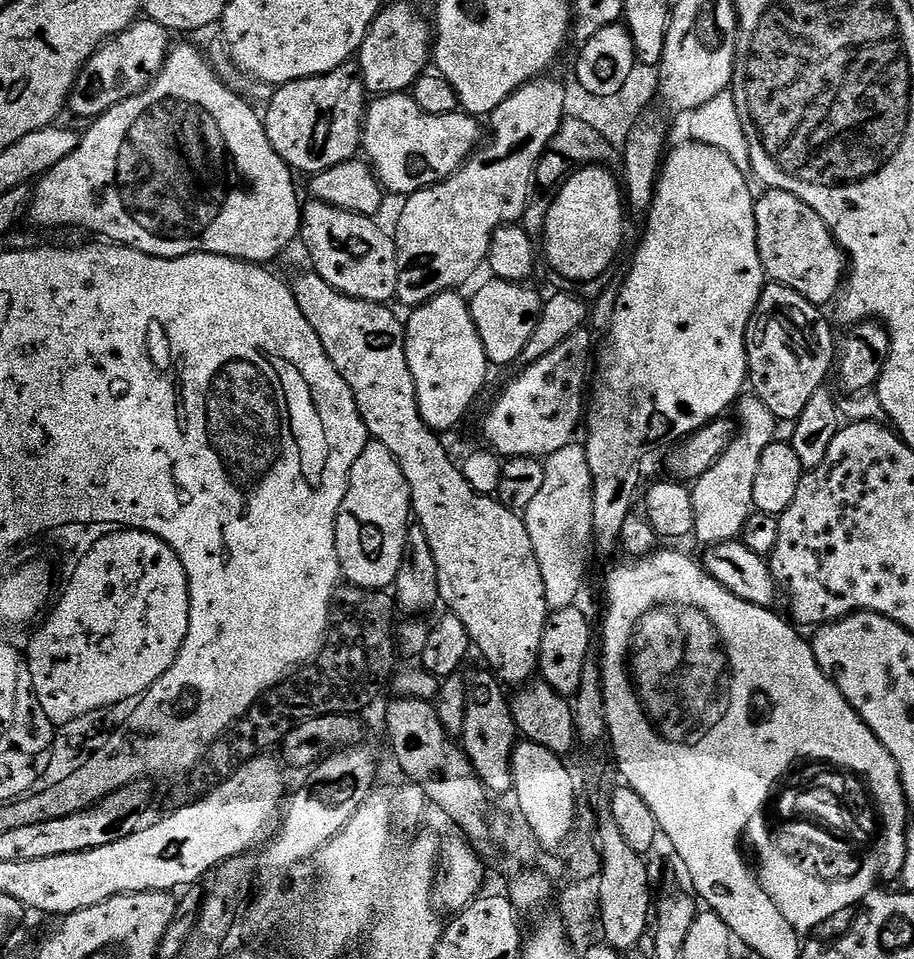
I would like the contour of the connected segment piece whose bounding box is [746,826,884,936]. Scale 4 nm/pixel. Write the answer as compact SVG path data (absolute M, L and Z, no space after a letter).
M749 827L746 836L754 846L758 858L756 865L757 879L764 894L773 903L777 915L784 919L798 932L800 936L807 935L811 926L817 921L826 922L839 912L852 910L868 898L877 889L877 884L884 866L876 856L868 857L860 868L848 879L828 881L827 877L819 875L817 880L810 880L811 869L798 864L790 854L799 851L800 846L794 838L784 833L773 832L768 828Z

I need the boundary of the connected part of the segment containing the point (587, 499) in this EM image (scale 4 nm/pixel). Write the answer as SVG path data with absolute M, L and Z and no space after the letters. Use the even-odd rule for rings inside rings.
M573 442L544 460L545 481L523 512L526 532L538 559L549 611L573 607L584 580L584 548L590 542L593 492L584 444Z

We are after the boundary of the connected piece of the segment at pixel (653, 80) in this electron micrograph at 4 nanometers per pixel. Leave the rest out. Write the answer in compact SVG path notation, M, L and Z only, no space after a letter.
M637 63L622 90L609 97L599 97L584 90L578 83L572 82L565 87L566 102L564 103L565 117L586 122L591 129L605 139L611 146L622 146L630 138L630 130L636 125L637 120L649 111L648 103L657 99L660 88L660 73L656 68L651 68L642 63Z

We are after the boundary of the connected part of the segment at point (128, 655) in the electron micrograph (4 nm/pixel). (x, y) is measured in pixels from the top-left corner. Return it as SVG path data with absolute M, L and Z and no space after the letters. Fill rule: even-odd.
M135 530L117 535L100 544L84 561L83 567L76 573L72 590L60 604L60 616L56 614L52 618L33 645L32 672L35 673L40 700L48 715L59 721L68 720L100 704L129 699L134 692L144 695L173 665L188 633L189 582L181 560L156 535ZM66 610L80 610L82 622L64 622L62 612Z

